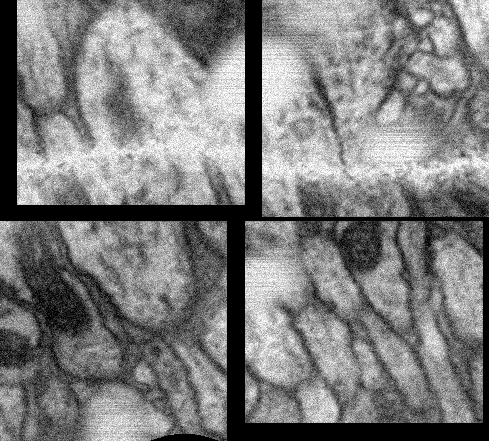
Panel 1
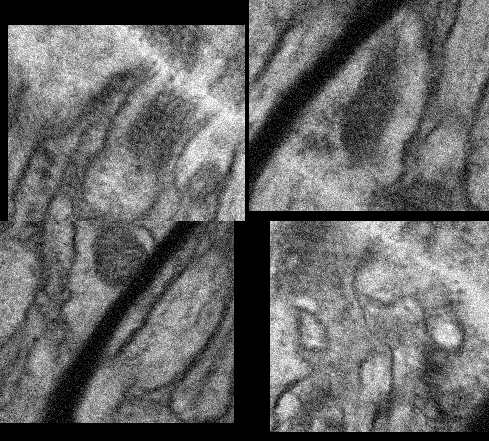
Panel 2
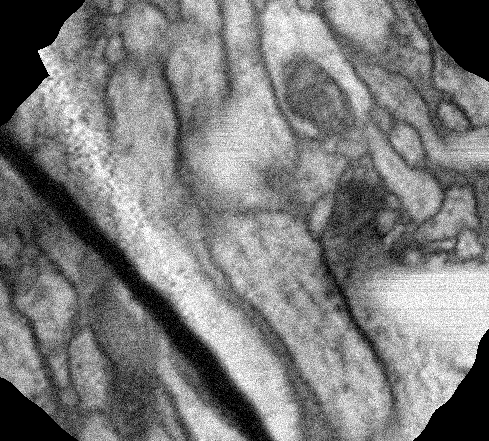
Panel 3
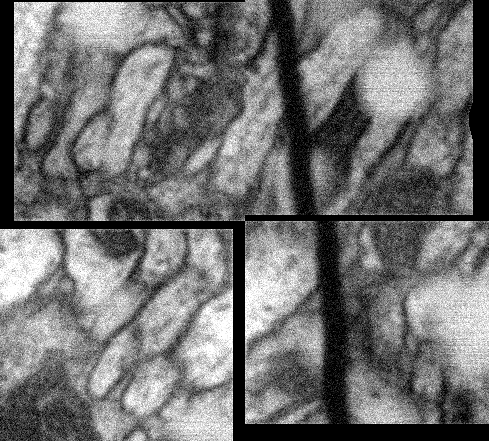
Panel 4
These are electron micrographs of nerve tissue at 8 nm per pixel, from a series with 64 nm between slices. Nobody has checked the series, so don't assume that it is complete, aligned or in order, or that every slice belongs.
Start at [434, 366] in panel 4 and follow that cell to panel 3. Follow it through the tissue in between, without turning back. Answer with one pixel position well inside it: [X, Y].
[4, 247]

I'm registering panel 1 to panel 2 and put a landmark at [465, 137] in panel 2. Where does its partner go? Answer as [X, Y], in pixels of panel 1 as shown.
[38, 118]

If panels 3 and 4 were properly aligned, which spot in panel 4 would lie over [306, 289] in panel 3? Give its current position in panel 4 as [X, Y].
[247, 101]

